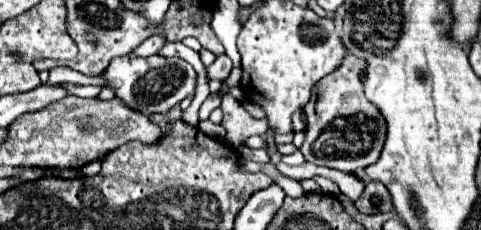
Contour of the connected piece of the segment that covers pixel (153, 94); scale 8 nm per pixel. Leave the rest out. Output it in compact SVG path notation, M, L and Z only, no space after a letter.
M129 54L129 56L113 58L103 78L115 90L117 98L121 98L129 108L139 110L143 114L167 112L171 106L179 104L183 98L193 96L195 84L197 84L197 74L191 68L191 64L187 64L181 58L165 58L165 56L137 58Z

